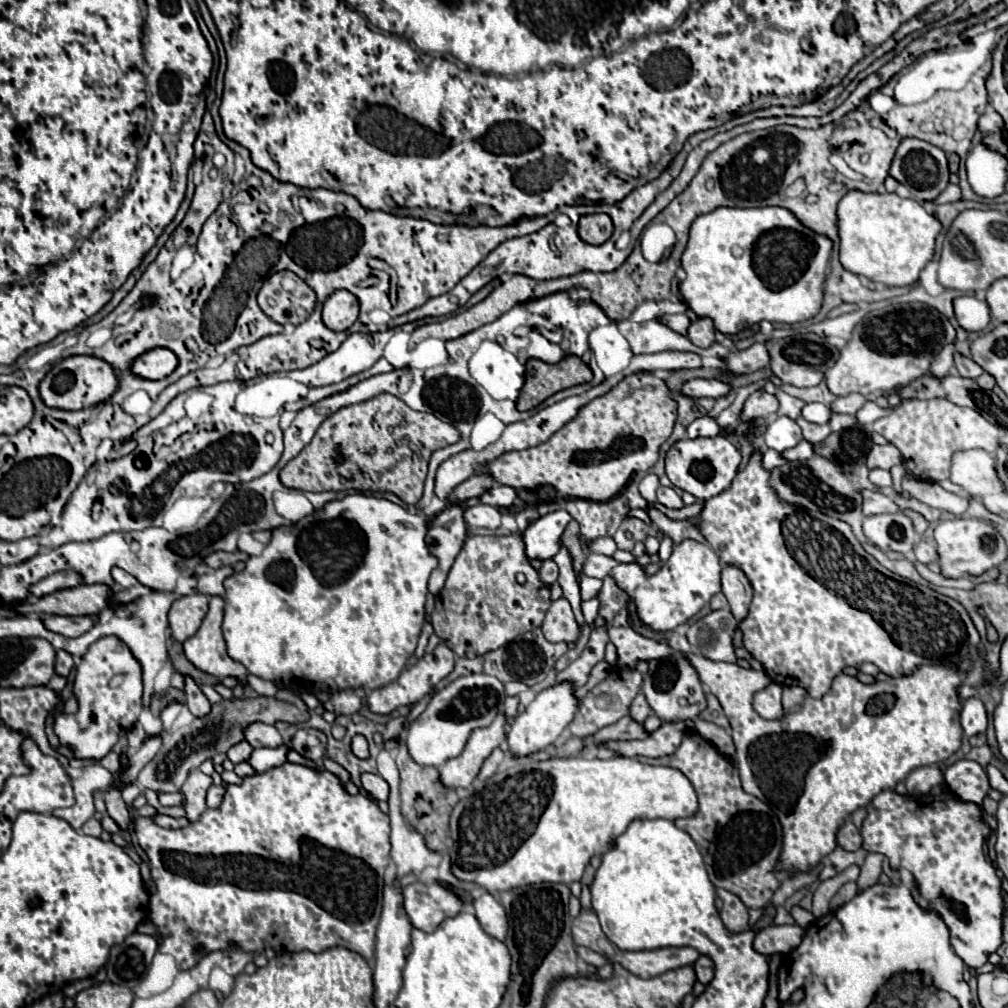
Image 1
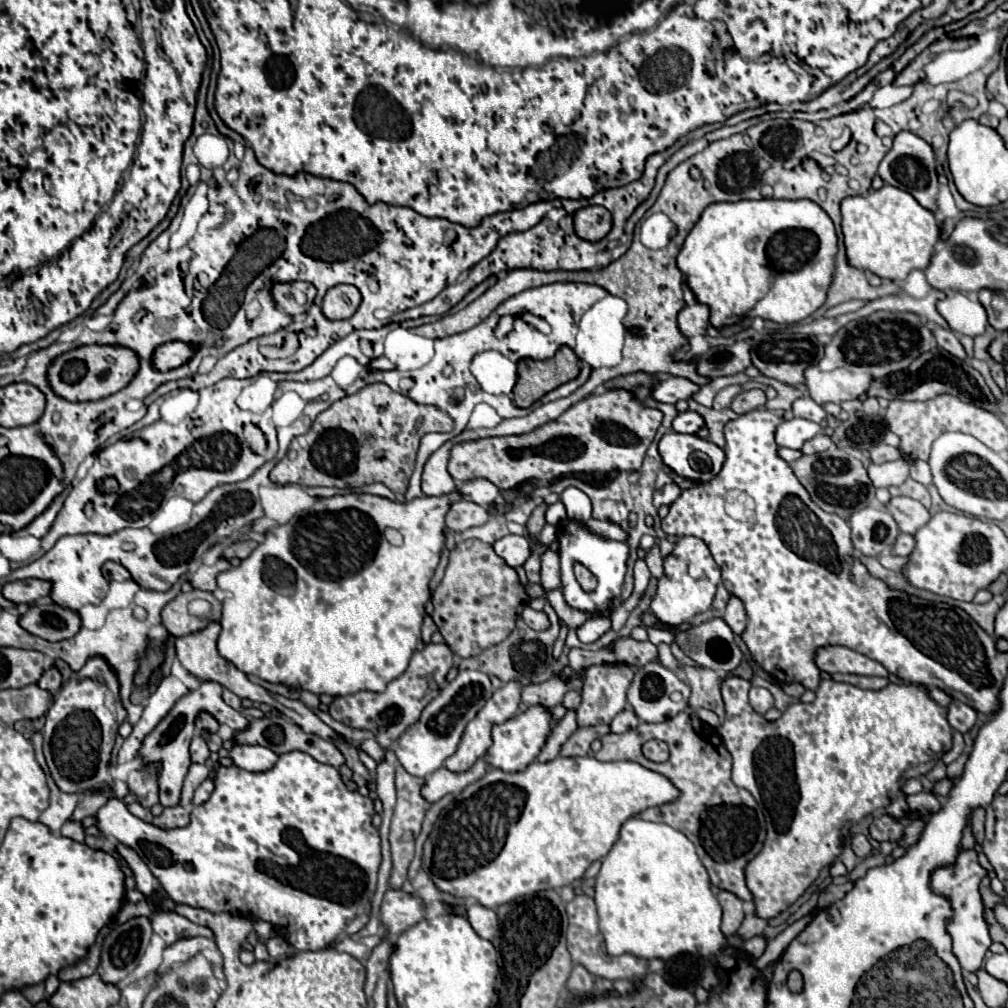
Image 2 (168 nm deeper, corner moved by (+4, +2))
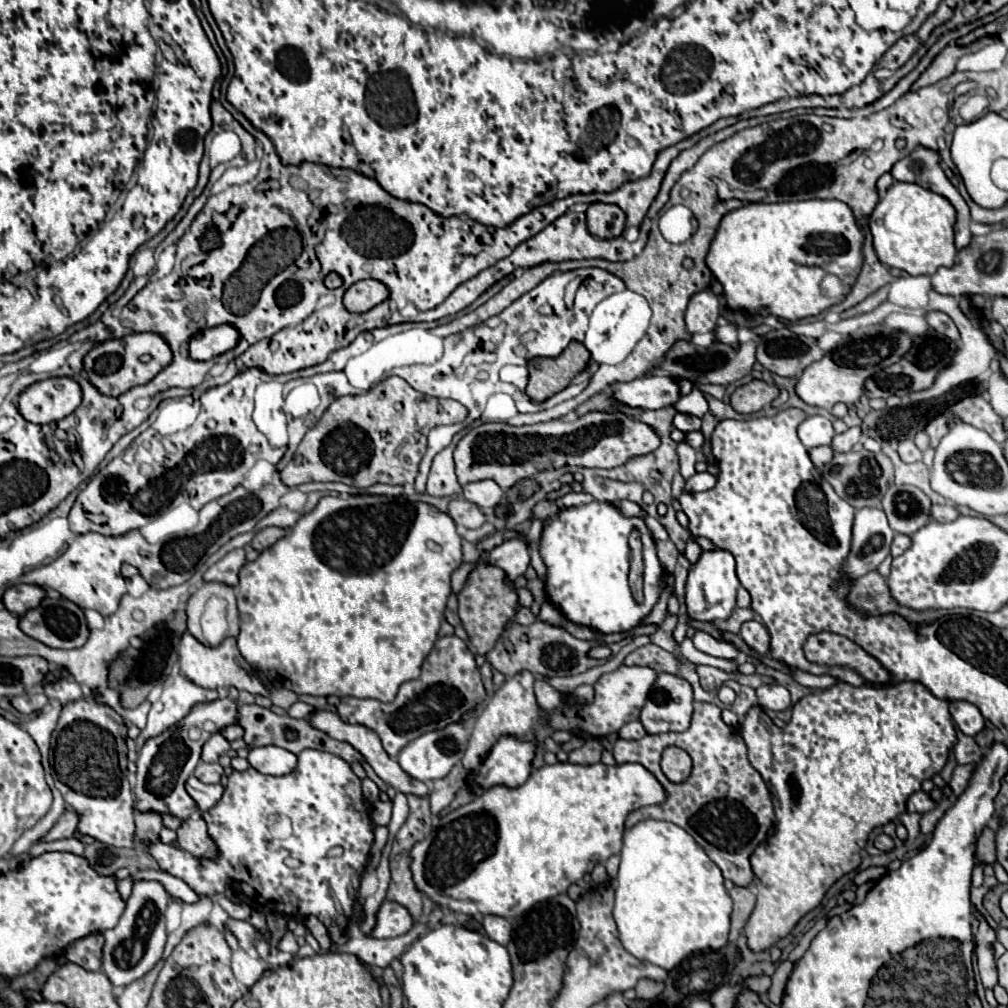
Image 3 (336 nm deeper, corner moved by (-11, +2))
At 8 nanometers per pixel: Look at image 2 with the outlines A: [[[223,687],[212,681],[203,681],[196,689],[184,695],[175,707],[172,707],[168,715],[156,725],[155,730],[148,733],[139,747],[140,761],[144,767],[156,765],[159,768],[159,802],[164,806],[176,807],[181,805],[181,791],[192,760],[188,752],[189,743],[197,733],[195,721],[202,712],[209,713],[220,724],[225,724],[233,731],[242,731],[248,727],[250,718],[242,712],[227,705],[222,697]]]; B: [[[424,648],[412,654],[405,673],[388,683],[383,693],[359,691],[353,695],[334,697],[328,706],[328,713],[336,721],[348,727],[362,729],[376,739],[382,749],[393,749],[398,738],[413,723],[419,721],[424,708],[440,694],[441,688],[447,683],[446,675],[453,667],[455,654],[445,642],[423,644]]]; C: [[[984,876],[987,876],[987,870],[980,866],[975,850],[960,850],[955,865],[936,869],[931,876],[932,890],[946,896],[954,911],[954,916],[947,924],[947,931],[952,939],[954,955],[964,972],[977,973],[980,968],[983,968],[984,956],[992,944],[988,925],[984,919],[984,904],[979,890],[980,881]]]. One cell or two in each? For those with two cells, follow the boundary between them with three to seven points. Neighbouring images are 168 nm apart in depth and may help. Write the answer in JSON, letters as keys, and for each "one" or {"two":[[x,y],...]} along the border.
{"A":"one","B":"one","C":"one"}

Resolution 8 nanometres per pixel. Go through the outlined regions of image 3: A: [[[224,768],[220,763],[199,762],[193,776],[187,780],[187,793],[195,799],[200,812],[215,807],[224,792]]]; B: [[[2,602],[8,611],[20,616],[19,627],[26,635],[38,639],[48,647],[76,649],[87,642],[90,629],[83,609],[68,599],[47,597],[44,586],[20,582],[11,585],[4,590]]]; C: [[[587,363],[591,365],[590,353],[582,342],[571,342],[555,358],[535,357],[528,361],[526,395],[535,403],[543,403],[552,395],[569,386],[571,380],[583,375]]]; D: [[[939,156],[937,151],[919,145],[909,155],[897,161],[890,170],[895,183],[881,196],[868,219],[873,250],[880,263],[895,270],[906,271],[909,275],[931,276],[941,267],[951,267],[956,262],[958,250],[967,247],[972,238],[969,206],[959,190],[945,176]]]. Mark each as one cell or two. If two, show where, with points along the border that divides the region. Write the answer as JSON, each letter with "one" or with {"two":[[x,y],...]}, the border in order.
{"A":{"two":[[193,776],[196,776],[205,783],[222,783]]},"B":{"two":[[46,596],[37,606],[31,607],[20,616]]},"C":"one","D":{"two":[[895,182],[914,182],[928,188],[940,194],[953,207],[953,244],[958,249]]}}

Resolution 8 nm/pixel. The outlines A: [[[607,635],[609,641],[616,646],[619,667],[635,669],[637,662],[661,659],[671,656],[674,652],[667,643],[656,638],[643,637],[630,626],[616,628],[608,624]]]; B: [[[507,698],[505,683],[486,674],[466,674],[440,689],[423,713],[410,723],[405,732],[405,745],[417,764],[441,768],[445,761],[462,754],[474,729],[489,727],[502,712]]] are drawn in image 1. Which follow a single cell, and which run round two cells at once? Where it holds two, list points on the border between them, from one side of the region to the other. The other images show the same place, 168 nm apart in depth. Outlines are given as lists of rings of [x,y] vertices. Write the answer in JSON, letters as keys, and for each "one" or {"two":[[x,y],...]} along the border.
{"A":"one","B":"one"}

